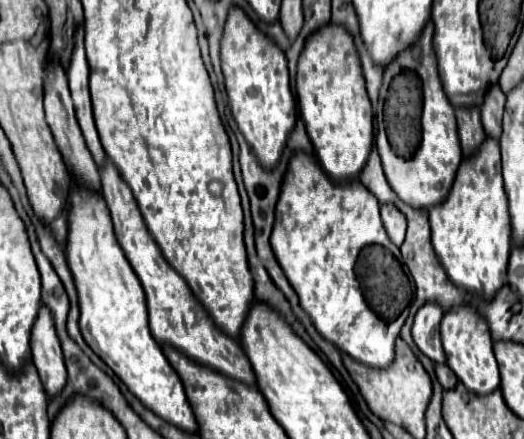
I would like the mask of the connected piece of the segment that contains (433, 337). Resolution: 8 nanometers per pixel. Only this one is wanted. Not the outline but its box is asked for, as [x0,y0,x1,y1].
[412,305,446,363]

